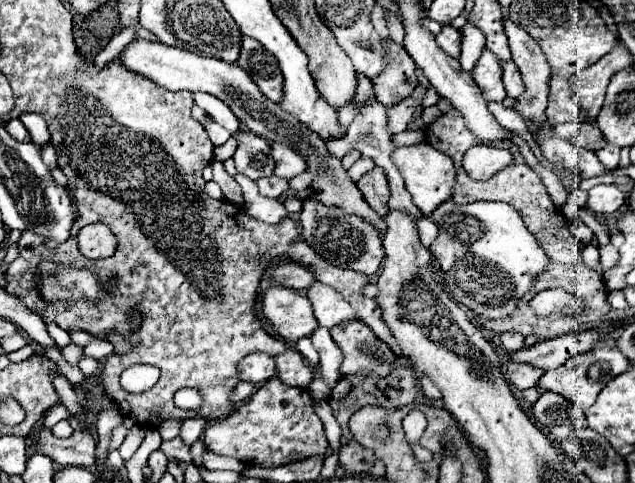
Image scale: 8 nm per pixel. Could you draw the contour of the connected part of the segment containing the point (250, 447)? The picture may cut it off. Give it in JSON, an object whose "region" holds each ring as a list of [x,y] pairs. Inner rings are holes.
{"region":[[[268,379],[248,399],[248,403],[240,405],[224,421],[210,423],[204,433],[204,445],[216,455],[236,457],[242,463],[260,467],[286,465],[294,453],[310,457],[324,455],[328,449],[324,427],[320,417],[314,413],[310,393],[306,393],[306,389],[288,387],[280,379]]]}

